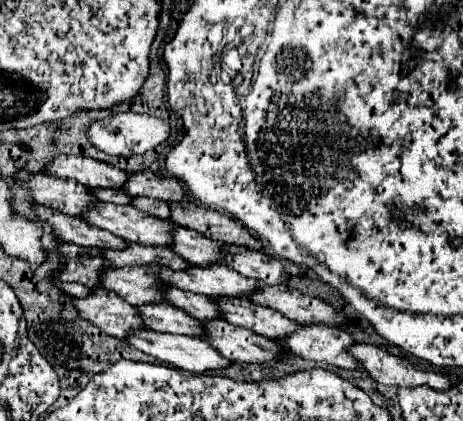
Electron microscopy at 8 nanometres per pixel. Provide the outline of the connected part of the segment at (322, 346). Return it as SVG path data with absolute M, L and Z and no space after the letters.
M324 323L300 325L296 331L286 335L284 343L292 353L296 353L302 359L328 363L342 369L360 367L360 363L356 363L354 357L346 353L346 347L352 345L354 339L342 327Z

